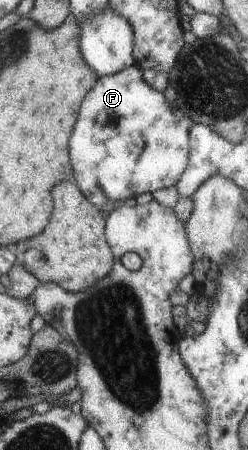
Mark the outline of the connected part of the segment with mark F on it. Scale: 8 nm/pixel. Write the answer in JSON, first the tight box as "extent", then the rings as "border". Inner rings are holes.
{"extent":[69,64,193,208],"border":[[[133,64],[113,75],[97,77],[96,84],[85,94],[77,112],[77,122],[69,138],[69,158],[73,178],[81,195],[98,208],[107,202],[116,203],[135,194],[175,185],[185,169],[188,158],[188,128],[193,122],[177,108],[169,105],[162,92],[153,90],[142,78],[142,71]]]}

